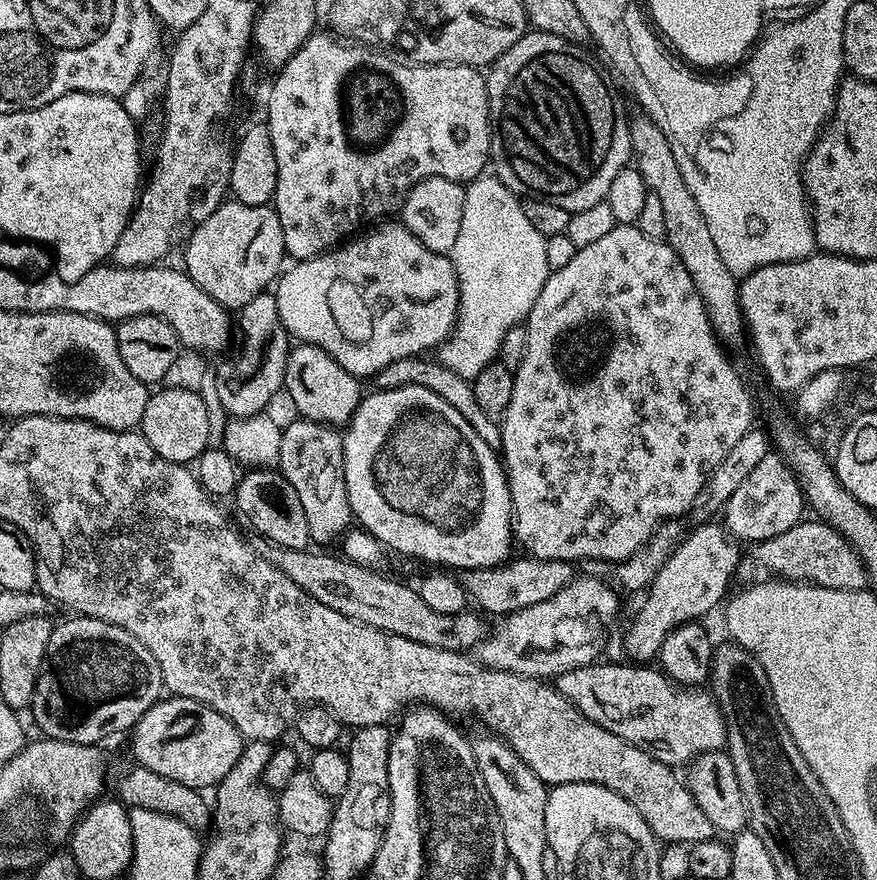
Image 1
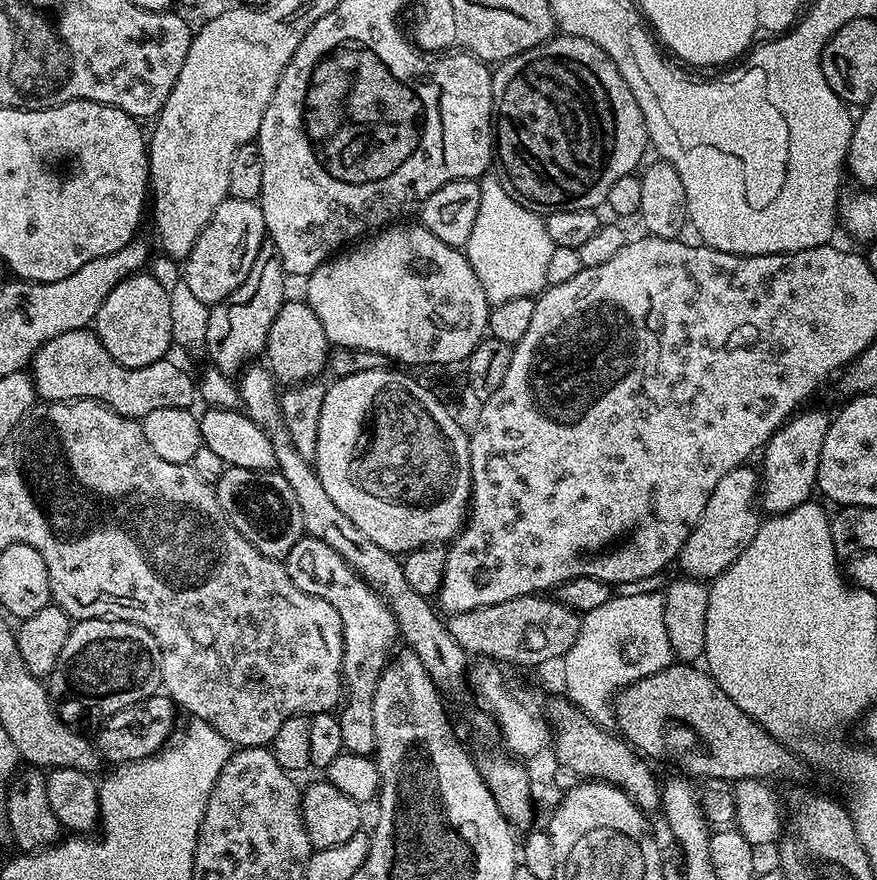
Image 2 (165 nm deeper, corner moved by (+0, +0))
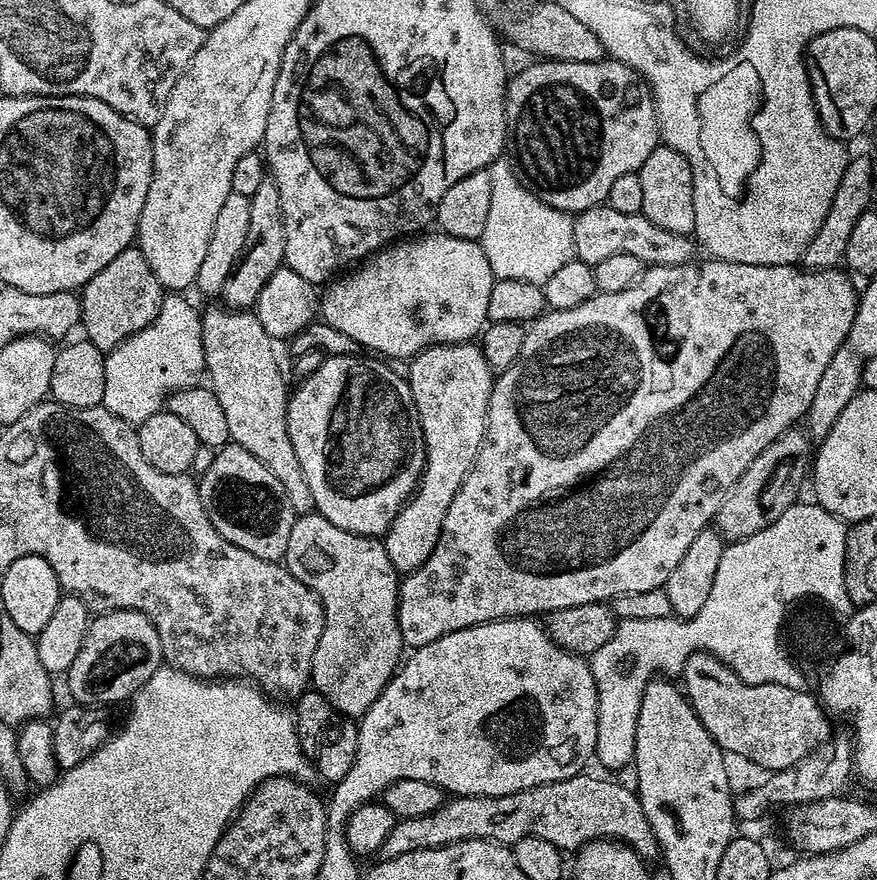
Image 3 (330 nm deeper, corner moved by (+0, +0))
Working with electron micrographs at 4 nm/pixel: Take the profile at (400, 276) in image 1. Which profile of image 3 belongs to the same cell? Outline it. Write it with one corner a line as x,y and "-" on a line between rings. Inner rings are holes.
439,230
432,231
393,242
373,252
363,263
344,274
349,276
341,275
333,279
323,289
322,299
318,304
323,322
348,334
364,350
372,351
369,353
379,354
384,358
411,358
424,348
433,348
436,344
462,344
471,341
488,320
490,290
494,283
490,262
486,258
484,247
477,241
447,236

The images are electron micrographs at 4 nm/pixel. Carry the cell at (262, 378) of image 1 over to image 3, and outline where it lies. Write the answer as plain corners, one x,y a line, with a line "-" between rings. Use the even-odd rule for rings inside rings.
265,178
262,186
258,186
258,190
254,190
254,194
248,197
248,201
250,226
246,229
244,249
220,291
223,303
236,310
248,310
255,305
258,294
262,294
262,286
266,286
266,282
270,282
273,274
284,264
286,250
286,226
276,183
271,178

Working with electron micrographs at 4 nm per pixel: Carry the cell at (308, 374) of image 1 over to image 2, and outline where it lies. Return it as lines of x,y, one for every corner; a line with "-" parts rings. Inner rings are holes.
285,299
283,306
274,318
274,326
270,326
268,346
266,349
267,367
273,377
281,385
291,386
305,381
315,381
319,372
328,368
330,345
322,330
322,322
318,322
318,314
303,299

